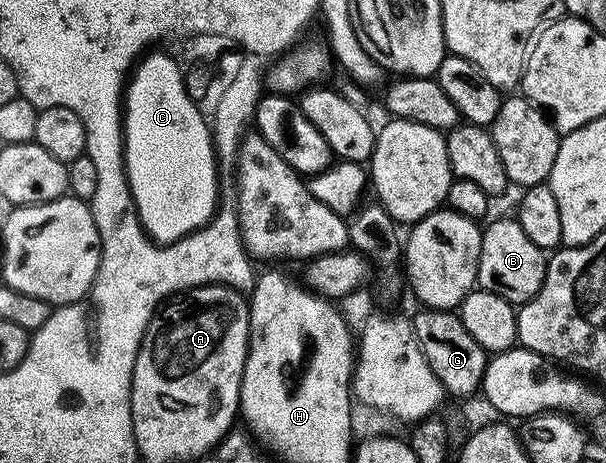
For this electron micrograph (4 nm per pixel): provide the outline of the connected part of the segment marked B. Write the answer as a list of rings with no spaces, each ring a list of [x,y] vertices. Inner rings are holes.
[[[514,217],[488,221],[482,227],[478,289],[488,290],[512,304],[528,302],[541,288],[547,271],[548,255],[529,236]]]

